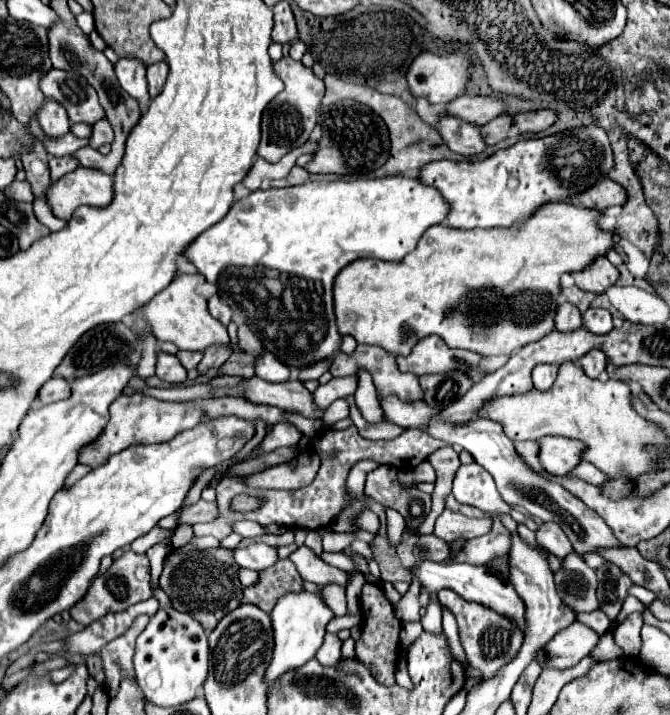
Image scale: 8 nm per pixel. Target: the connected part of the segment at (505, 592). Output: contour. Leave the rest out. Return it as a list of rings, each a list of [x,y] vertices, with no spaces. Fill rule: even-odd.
[[[421,562],[413,566],[413,576],[419,578],[421,582],[421,590],[425,590],[429,594],[429,598],[435,598],[439,590],[449,588],[453,592],[457,592],[459,596],[463,596],[465,600],[483,604],[495,612],[499,612],[501,616],[507,616],[507,620],[511,620],[519,630],[525,632],[527,628],[527,620],[525,620],[525,604],[523,600],[519,600],[519,594],[515,592],[511,580],[503,578],[501,574],[493,572],[487,566],[477,566],[477,564],[435,564],[435,562]]]

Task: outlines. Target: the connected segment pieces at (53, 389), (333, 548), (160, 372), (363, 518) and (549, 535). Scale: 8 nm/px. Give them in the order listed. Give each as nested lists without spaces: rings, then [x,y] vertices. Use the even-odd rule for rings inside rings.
[[[53,376],[49,378],[41,390],[39,390],[39,400],[41,404],[51,404],[51,402],[57,402],[57,400],[63,400],[71,396],[71,386],[67,380],[63,380],[61,376]]]
[[[319,528],[317,532],[323,540],[323,550],[325,552],[341,552],[343,548],[347,548],[353,540],[353,534],[337,534],[331,528]]]
[[[159,352],[157,376],[167,382],[183,382],[183,380],[187,380],[187,370],[183,370],[183,364],[179,362],[177,356],[171,356],[167,352]]]
[[[371,510],[363,511],[355,520],[357,526],[362,530],[367,530],[369,532],[377,532],[380,528],[380,522],[377,515]]]
[[[545,522],[545,524],[539,526],[539,530],[537,530],[537,544],[543,546],[545,550],[549,550],[551,554],[559,556],[559,558],[567,556],[567,552],[573,552],[571,550],[571,542],[567,540],[565,532],[555,522]]]

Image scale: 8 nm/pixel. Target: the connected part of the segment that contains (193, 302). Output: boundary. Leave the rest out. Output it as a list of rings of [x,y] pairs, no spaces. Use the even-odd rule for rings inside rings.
[[[179,274],[171,282],[171,286],[159,292],[159,296],[155,296],[155,300],[151,300],[151,304],[141,310],[151,324],[151,332],[157,340],[173,342],[179,350],[205,350],[211,344],[229,340],[227,328],[209,314],[207,300],[199,292],[199,286],[203,282],[205,278],[201,274]]]

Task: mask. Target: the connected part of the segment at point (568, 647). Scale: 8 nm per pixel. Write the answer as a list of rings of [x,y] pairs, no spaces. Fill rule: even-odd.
[[[575,620],[567,628],[559,630],[555,634],[555,638],[547,644],[547,648],[545,648],[545,652],[549,656],[547,666],[559,668],[559,670],[571,668],[583,656],[591,654],[591,650],[597,646],[597,642],[599,642],[599,634],[595,630],[591,630],[589,626]]]

